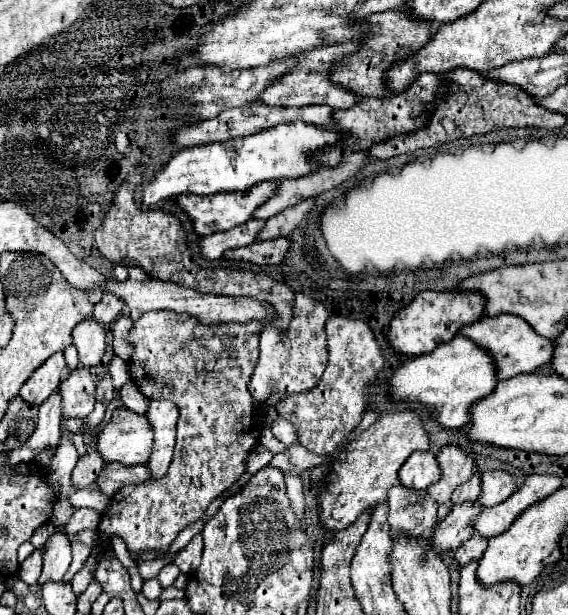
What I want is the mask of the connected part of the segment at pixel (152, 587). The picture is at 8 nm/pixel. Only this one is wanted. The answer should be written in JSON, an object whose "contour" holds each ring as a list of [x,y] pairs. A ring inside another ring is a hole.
{"contour":[[[150,579],[150,581],[144,581],[144,587],[142,587],[142,593],[146,599],[160,599],[160,593],[162,593],[162,587],[156,579]]]}

